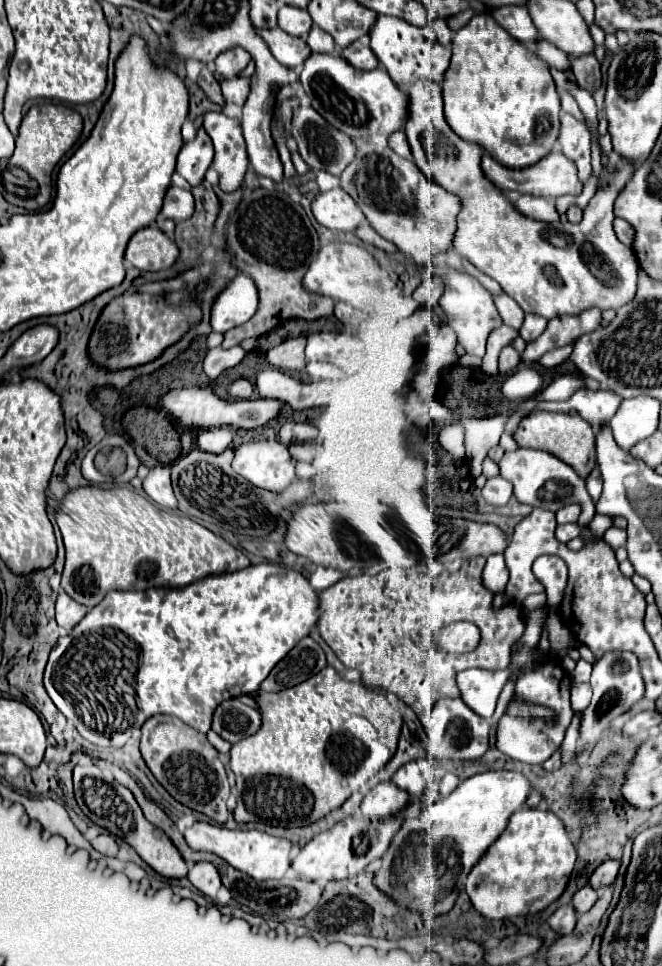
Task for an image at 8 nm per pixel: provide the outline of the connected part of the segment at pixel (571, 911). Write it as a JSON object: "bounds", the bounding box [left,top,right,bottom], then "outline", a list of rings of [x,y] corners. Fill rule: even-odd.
{"bounds":[548,905,578,935],"outline":[[[564,905],[552,913],[552,917],[548,919],[548,925],[560,935],[570,935],[576,927],[576,919],[578,919],[576,909],[572,905]]]}

